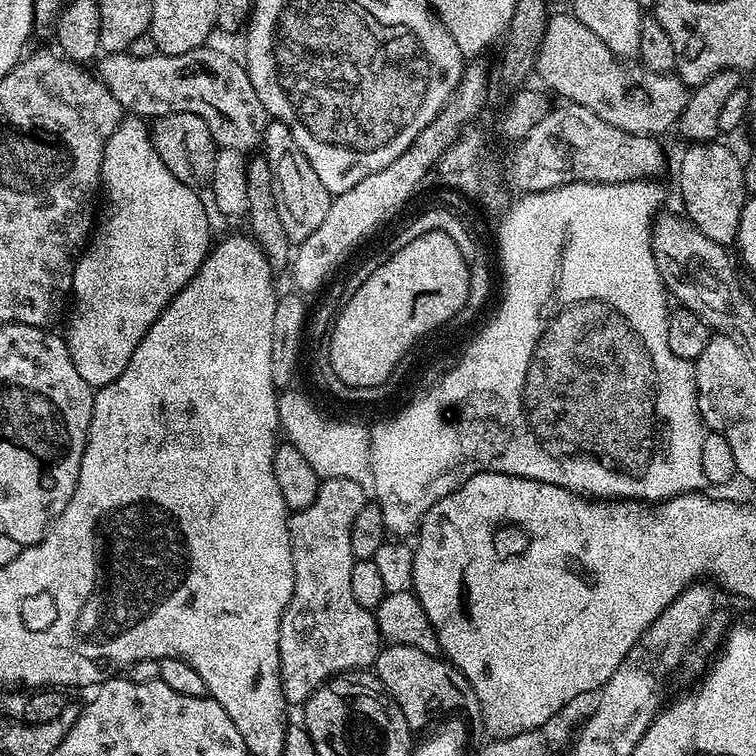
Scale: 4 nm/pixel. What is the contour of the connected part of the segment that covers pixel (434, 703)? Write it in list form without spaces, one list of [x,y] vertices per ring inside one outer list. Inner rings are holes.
[[[389,644],[381,647],[374,665],[376,677],[384,683],[384,689],[398,702],[406,722],[414,730],[420,730],[435,716],[448,716],[451,712],[461,712],[465,716],[469,733],[481,731],[480,703],[470,686],[470,682],[447,659],[440,656],[422,654],[414,646]]]

